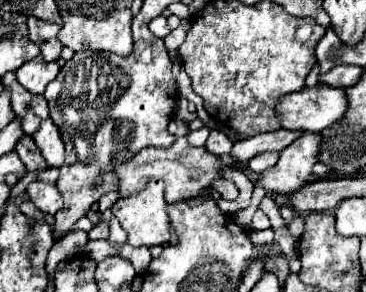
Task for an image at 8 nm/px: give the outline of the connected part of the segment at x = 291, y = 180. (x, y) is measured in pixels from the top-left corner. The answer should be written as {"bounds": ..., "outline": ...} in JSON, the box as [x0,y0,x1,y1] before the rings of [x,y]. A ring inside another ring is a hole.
{"bounds":[235,133,321,229],"outline":[[[303,133],[301,139],[293,141],[289,147],[285,147],[285,151],[281,151],[281,157],[279,157],[279,161],[275,163],[275,167],[271,167],[269,171],[261,173],[261,177],[259,177],[257,183],[255,183],[255,191],[253,191],[253,197],[251,197],[251,207],[247,207],[247,209],[243,209],[243,211],[239,211],[239,213],[235,215],[235,221],[237,221],[241,227],[245,227],[245,229],[251,227],[251,217],[253,217],[253,213],[255,213],[259,201],[261,201],[269,191],[273,191],[273,193],[281,193],[281,195],[285,195],[285,193],[291,195],[293,191],[301,189],[301,187],[309,181],[311,169],[313,169],[313,165],[317,163],[315,155],[317,155],[319,139],[321,139],[319,135]]]}

